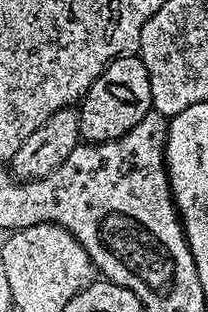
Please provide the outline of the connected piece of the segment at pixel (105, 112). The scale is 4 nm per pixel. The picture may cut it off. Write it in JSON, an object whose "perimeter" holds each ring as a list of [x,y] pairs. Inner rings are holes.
{"perimeter":[[[141,55],[117,56],[82,97],[78,130],[81,139],[86,142],[115,140],[132,130],[132,126],[139,124],[150,111],[152,86]]]}

